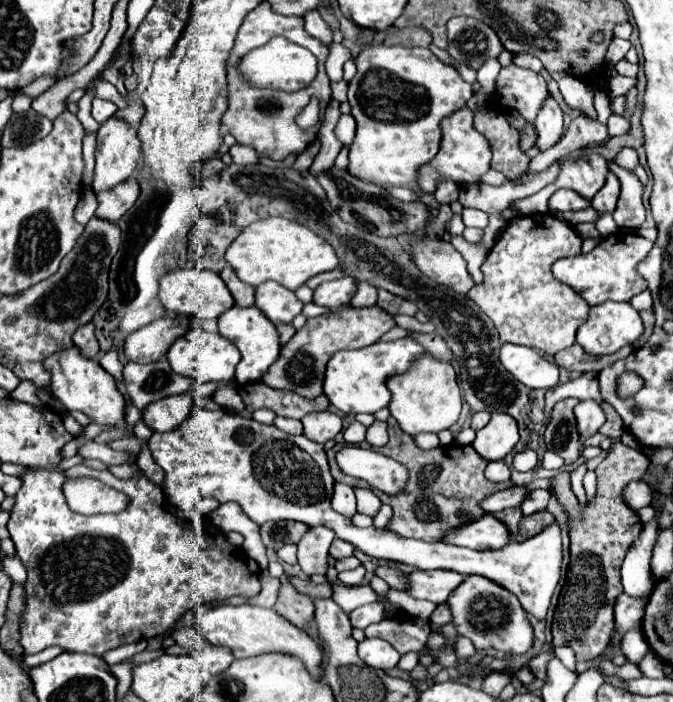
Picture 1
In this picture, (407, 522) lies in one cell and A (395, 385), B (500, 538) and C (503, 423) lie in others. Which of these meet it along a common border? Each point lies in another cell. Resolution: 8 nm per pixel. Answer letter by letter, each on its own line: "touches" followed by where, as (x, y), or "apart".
A: touches (400, 426)
B: touches (463, 526)
C: touches (478, 454)

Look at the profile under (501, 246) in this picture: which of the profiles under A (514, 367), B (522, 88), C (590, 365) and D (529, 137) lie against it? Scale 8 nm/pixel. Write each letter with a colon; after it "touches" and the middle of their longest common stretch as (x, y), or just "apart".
A: touches (528, 347)
B: apart
C: touches (563, 349)
D: apart

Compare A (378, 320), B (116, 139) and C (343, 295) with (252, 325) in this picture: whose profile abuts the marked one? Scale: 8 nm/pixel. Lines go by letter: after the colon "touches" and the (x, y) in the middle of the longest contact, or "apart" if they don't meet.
A: touches (273, 363)
B: apart
C: apart

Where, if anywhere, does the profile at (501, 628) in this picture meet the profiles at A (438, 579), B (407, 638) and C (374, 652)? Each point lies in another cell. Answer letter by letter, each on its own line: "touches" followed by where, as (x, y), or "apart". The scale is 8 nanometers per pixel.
A: touches (455, 589)
B: apart
C: apart

